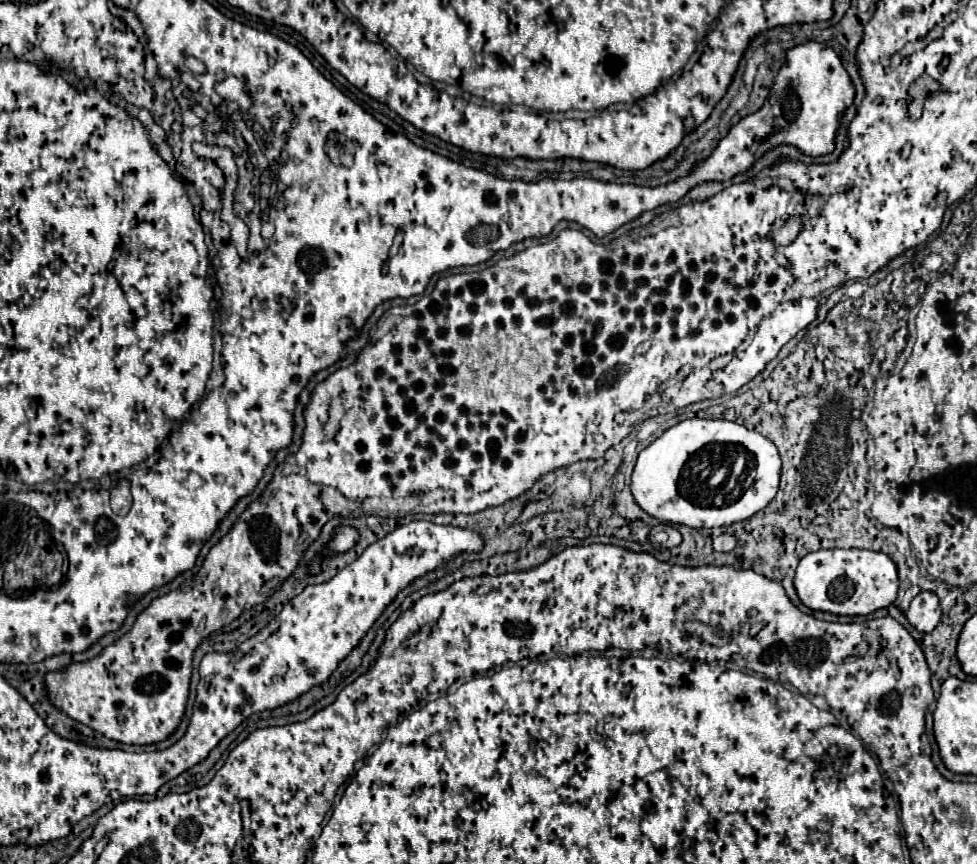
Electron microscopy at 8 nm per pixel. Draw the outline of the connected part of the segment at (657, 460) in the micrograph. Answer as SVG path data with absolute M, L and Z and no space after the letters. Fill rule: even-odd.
M683 420L665 430L653 444L649 444L637 458L633 470L631 492L635 502L659 522L681 524L689 528L721 528L735 522L749 520L763 510L777 494L781 478L781 456L775 444L755 430L727 420ZM721 464L727 468L727 478L721 482Z

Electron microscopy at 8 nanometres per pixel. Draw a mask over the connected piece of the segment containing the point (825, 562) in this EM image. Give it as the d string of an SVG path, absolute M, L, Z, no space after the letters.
M859 548L817 550L801 558L795 574L795 588L801 602L811 610L837 616L867 616L895 602L899 578L895 562L881 552Z

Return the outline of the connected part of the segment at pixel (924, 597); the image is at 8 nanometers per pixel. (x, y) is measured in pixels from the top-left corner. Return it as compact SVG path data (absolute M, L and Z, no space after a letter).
M919 592L913 600L911 606L907 610L907 620L909 624L927 634L933 632L937 628L937 624L941 622L941 606L939 606L939 598L933 592Z

